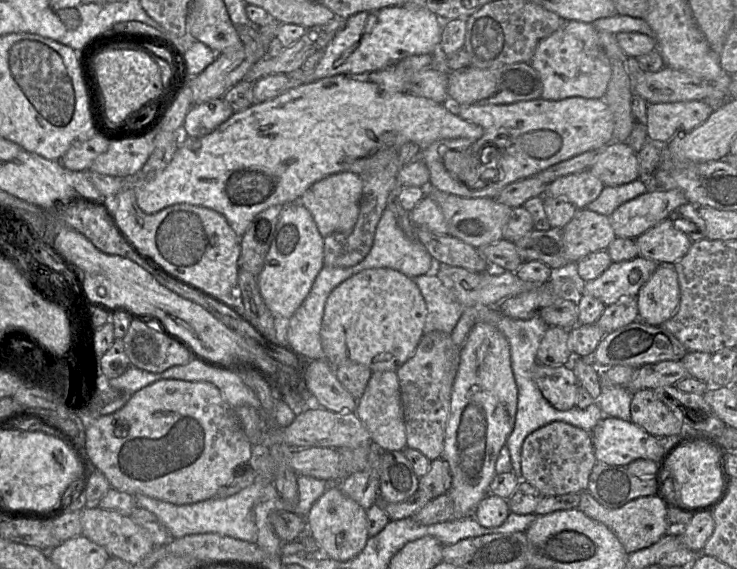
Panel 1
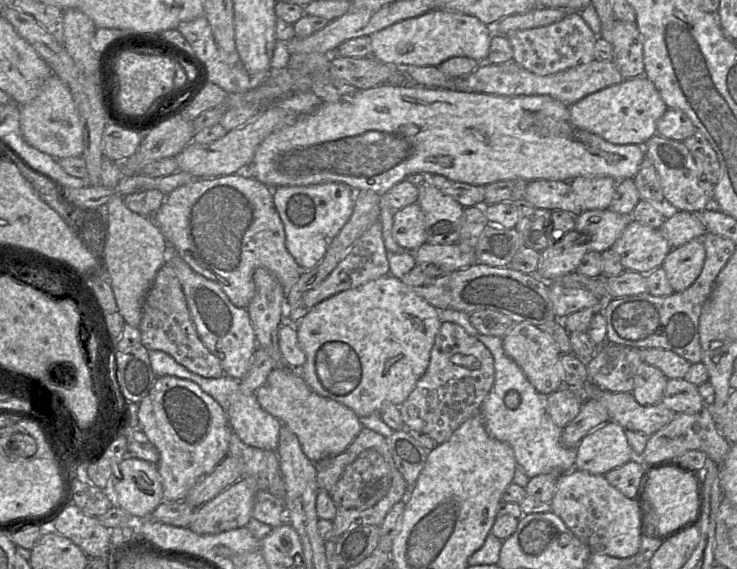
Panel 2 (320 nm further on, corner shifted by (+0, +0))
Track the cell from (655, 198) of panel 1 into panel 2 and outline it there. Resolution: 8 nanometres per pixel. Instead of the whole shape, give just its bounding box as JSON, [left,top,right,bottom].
[574,208,631,253]

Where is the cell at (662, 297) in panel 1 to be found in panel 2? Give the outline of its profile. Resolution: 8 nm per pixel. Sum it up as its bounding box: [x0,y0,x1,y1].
[661,239,705,292]

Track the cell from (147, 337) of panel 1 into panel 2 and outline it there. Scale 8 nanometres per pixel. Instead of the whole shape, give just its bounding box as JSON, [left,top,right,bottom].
[138,262,225,378]

